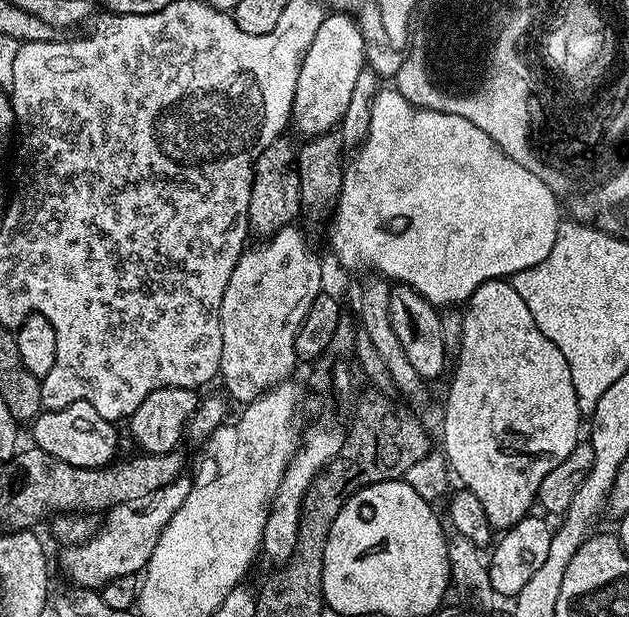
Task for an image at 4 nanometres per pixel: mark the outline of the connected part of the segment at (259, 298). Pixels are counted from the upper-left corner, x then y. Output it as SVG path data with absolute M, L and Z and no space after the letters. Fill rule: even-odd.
M298 226L282 228L273 236L265 237L253 248L247 247L232 270L232 278L228 278L228 290L224 290L224 298L220 306L220 322L222 323L222 349L220 350L220 381L226 387L225 395L239 400L245 406L260 398L270 388L283 384L295 374L296 334L304 322L304 314L308 314L308 306L317 296L323 295L322 264L316 253L310 249L304 233Z

